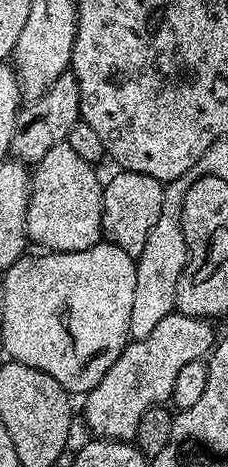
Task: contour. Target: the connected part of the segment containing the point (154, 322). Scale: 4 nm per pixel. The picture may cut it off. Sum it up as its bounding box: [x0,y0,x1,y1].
[129,178,189,339]

